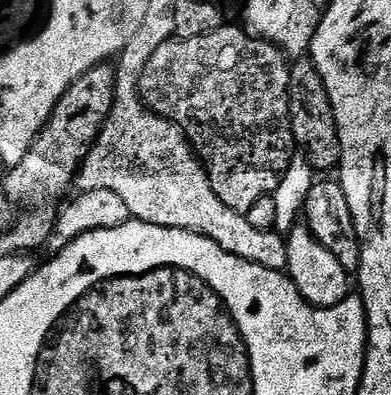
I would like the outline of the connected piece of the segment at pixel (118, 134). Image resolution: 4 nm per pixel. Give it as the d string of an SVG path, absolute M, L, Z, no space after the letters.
M136 71L117 72L113 108L109 111L105 127L97 135L97 143L84 162L83 172L93 172L97 164L109 172L109 176L105 176L96 189L101 194L113 193L113 184L109 184L109 180L125 176L125 192L116 194L136 219L147 224L158 224L160 228L188 228L200 236L217 240L219 234L216 230L205 225L213 216L209 208L222 207L209 174L181 127L145 107L137 89L138 84Z

